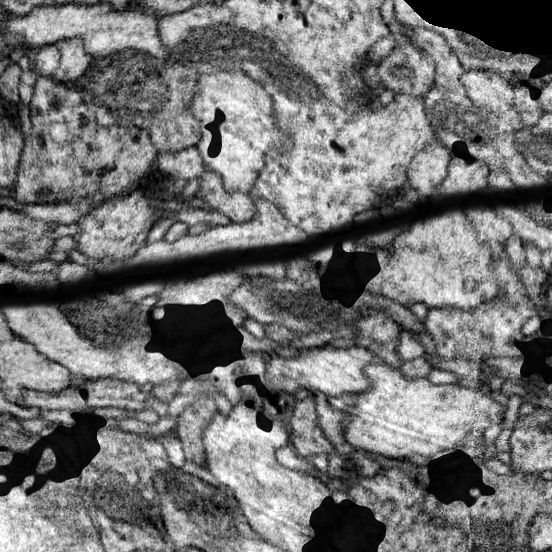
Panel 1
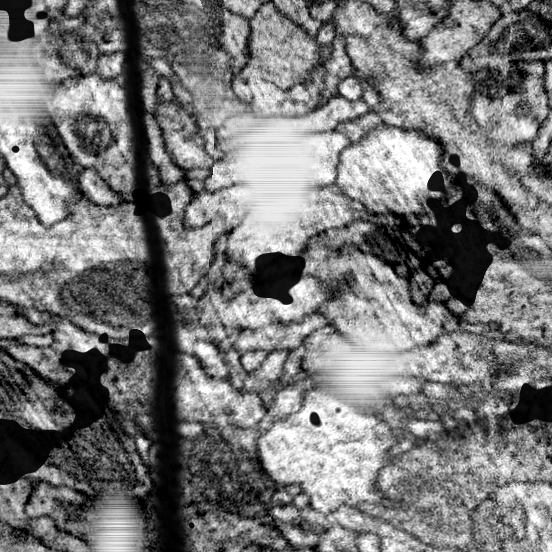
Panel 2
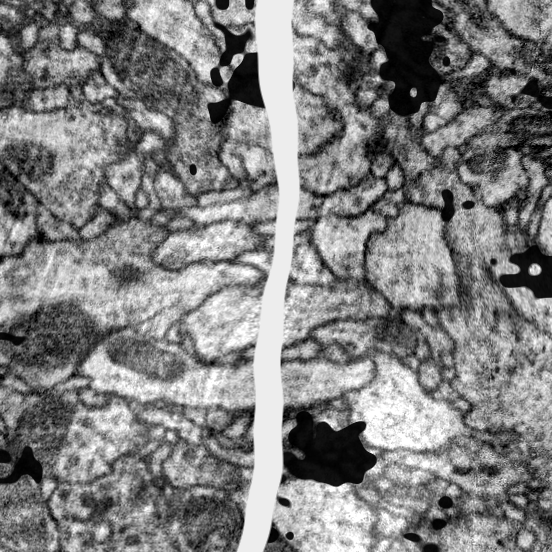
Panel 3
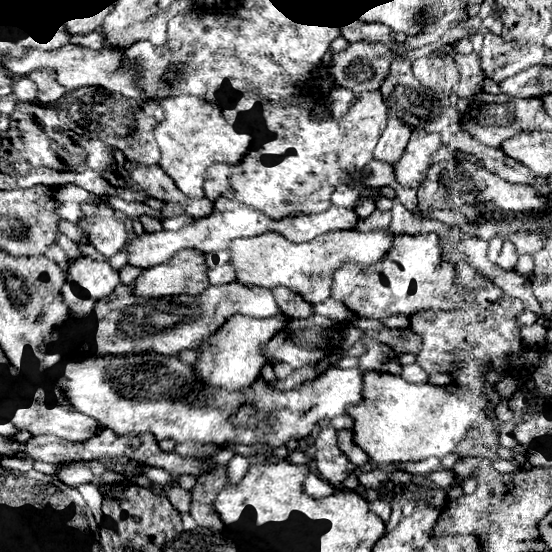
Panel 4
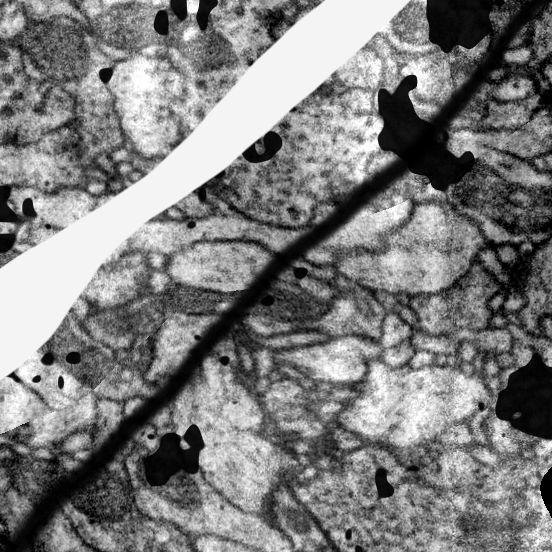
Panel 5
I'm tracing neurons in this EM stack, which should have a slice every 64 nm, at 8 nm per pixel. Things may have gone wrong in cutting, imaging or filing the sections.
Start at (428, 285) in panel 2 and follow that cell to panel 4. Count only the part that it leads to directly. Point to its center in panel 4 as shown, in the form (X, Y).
(380, 358)

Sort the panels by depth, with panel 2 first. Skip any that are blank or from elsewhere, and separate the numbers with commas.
2, 3, 4, 1, 5

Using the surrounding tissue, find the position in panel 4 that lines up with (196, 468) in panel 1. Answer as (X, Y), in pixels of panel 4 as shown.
(203, 526)

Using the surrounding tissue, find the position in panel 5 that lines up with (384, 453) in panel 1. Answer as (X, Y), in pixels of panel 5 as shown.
(365, 434)

